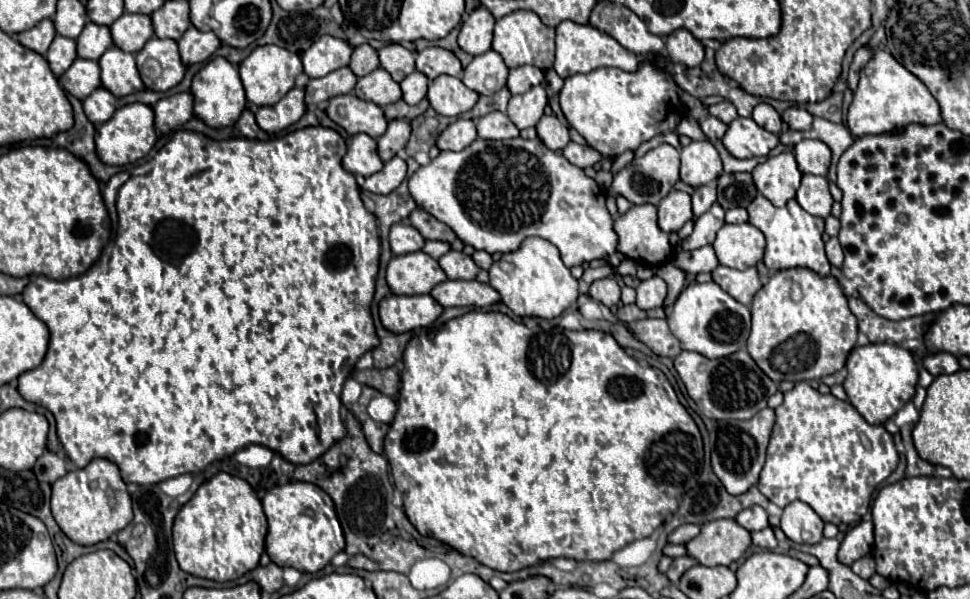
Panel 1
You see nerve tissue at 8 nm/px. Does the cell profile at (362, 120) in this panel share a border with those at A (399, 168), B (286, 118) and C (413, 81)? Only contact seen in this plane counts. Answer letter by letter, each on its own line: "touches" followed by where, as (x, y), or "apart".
A: apart
B: apart
C: apart

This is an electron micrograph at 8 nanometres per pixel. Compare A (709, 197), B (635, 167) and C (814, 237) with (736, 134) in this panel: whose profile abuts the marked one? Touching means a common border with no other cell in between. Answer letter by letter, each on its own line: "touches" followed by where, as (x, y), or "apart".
A: apart
B: apart
C: apart

